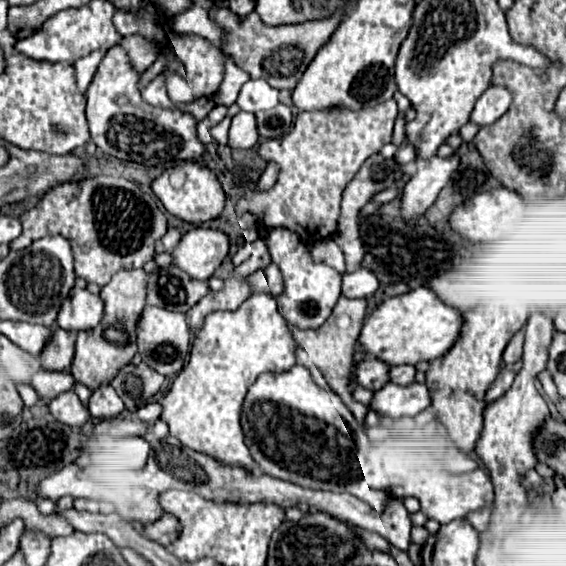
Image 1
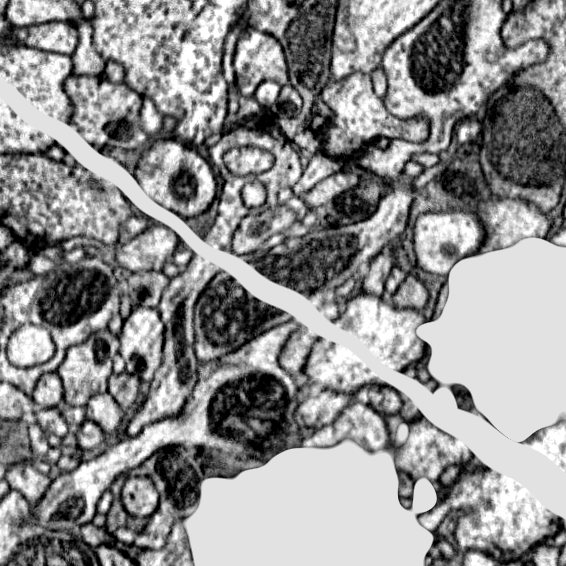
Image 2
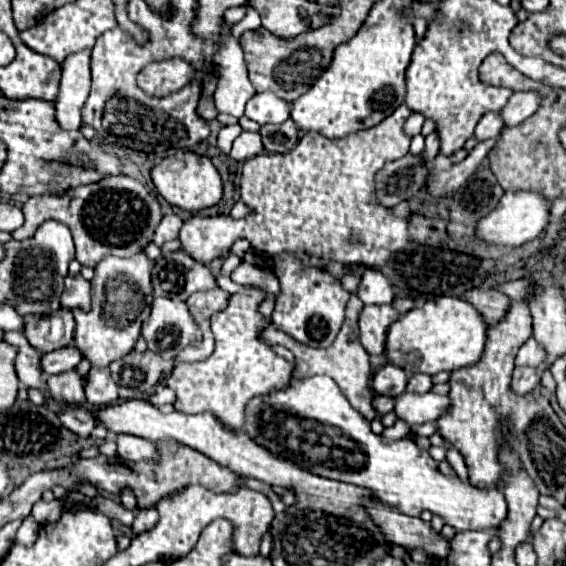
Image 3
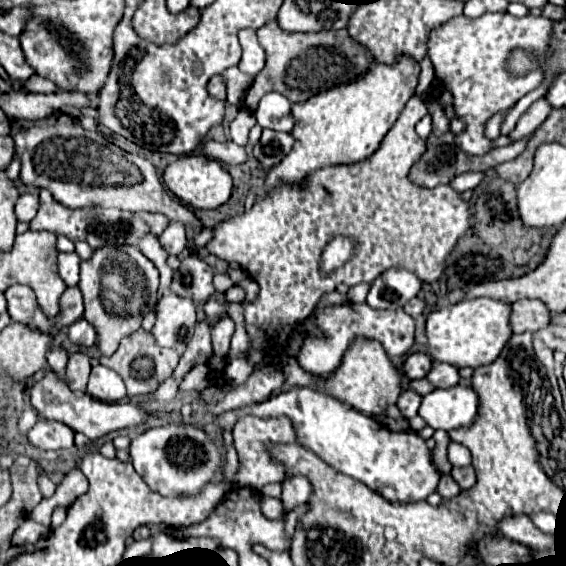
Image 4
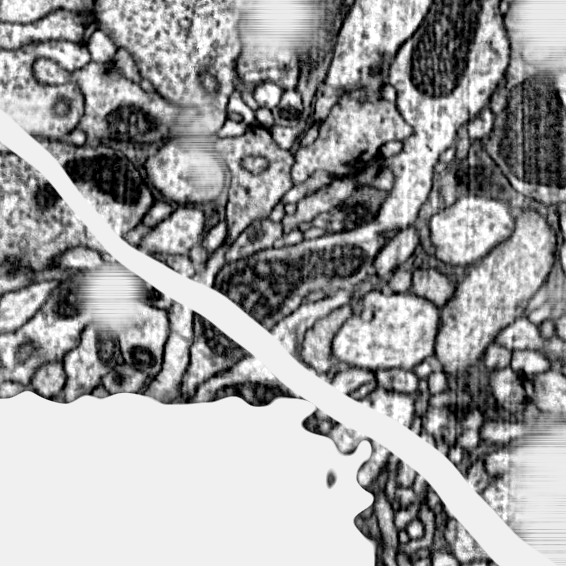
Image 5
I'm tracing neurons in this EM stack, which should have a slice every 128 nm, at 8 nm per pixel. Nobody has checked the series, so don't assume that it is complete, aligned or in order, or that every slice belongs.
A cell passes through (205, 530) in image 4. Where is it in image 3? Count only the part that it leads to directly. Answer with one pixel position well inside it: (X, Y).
(180, 525)

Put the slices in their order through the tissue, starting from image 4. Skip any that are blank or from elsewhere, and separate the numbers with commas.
4, 3, 1, 5, 2

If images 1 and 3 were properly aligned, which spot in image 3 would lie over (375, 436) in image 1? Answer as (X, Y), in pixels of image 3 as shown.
(381, 448)

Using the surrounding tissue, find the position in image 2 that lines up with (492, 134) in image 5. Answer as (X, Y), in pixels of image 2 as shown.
(487, 140)

